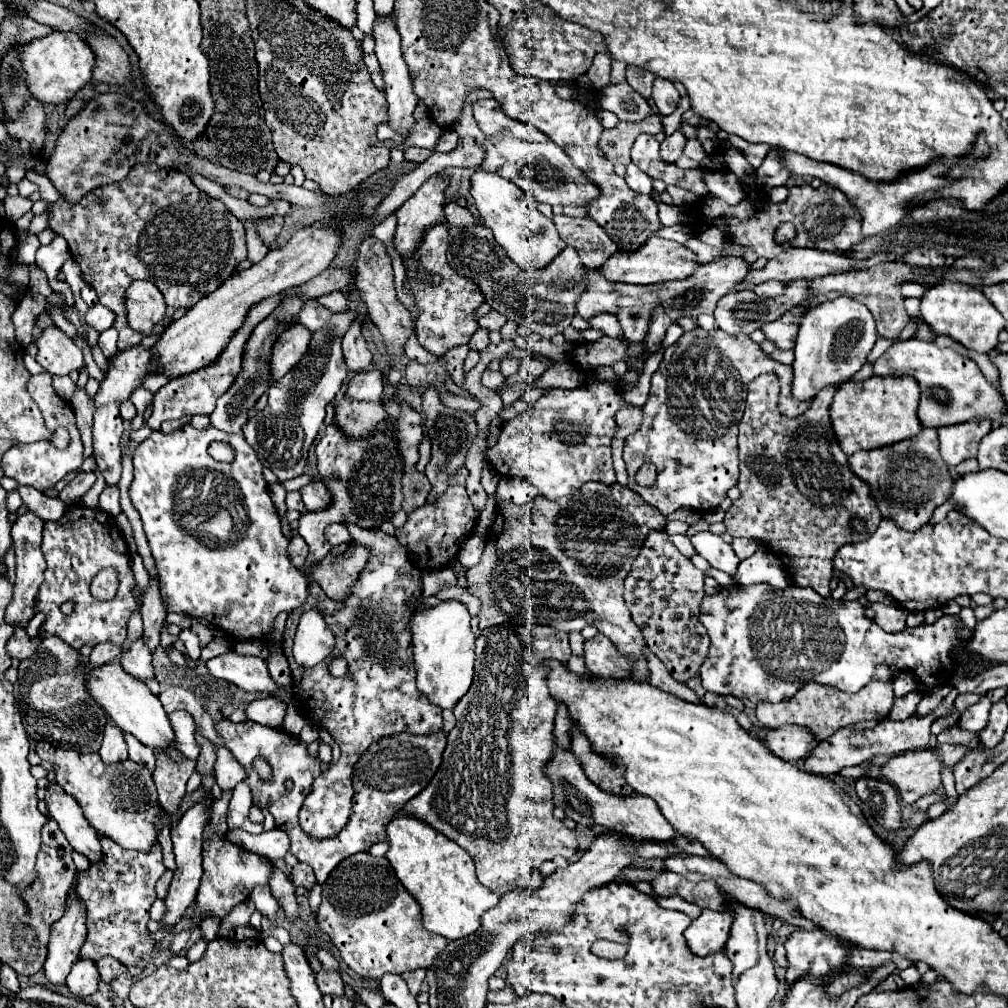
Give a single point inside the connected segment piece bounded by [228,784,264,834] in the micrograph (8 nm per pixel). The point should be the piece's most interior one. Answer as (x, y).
(241, 802)

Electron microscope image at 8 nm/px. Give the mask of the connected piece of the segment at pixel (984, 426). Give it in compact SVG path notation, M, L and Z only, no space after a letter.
M972 418L962 424L938 428L940 454L946 464L956 466L964 460L976 458L980 440L992 430L992 424L990 418Z

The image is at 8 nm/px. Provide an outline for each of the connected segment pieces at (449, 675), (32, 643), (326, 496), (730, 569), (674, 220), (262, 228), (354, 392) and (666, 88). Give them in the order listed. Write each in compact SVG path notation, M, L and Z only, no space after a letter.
M442 602L434 608L416 610L412 622L414 664L418 690L438 708L452 710L468 692L474 676L474 634L470 630L470 614L462 602Z
M14 628L14 636L10 638L8 642L8 654L12 658L18 658L18 660L26 660L34 650L36 650L36 644L38 644L38 638L36 640L30 640L26 630L22 628Z
M310 482L308 486L304 486L302 490L302 500L308 512L316 512L316 510L326 510L326 506L330 506L330 490L326 488L324 482Z
M698 532L690 538L694 550L708 560L708 564L716 570L722 570L730 576L736 574L736 568L740 564L738 556L734 554L732 546L726 544L720 536L712 534L712 532Z
M660 202L658 208L660 208L660 222L662 222L664 226L674 226L674 224L678 224L678 210L680 210L678 206L668 206L668 204Z
M272 216L272 218L258 220L256 224L258 224L258 232L260 232L262 240L270 246L270 244L278 238L278 234L280 234L280 230L282 230L282 224L284 224L284 218L280 218L280 216Z
M368 370L358 372L348 382L348 394L358 400L382 400L382 388L384 388L384 374L380 370Z
M656 78L654 80L654 92L652 92L652 98L656 102L656 108L662 116L668 116L676 110L678 106L678 100L680 100L680 94L676 90L676 86L670 82L670 80L664 80L664 78Z

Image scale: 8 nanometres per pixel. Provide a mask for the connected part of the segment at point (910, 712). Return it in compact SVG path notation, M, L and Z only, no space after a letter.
M914 690L914 692L906 694L904 698L898 698L898 700L894 702L894 710L892 710L888 716L894 718L894 720L906 720L906 718L914 716L916 706L918 706L920 700L922 700L922 692L920 692L920 690Z

